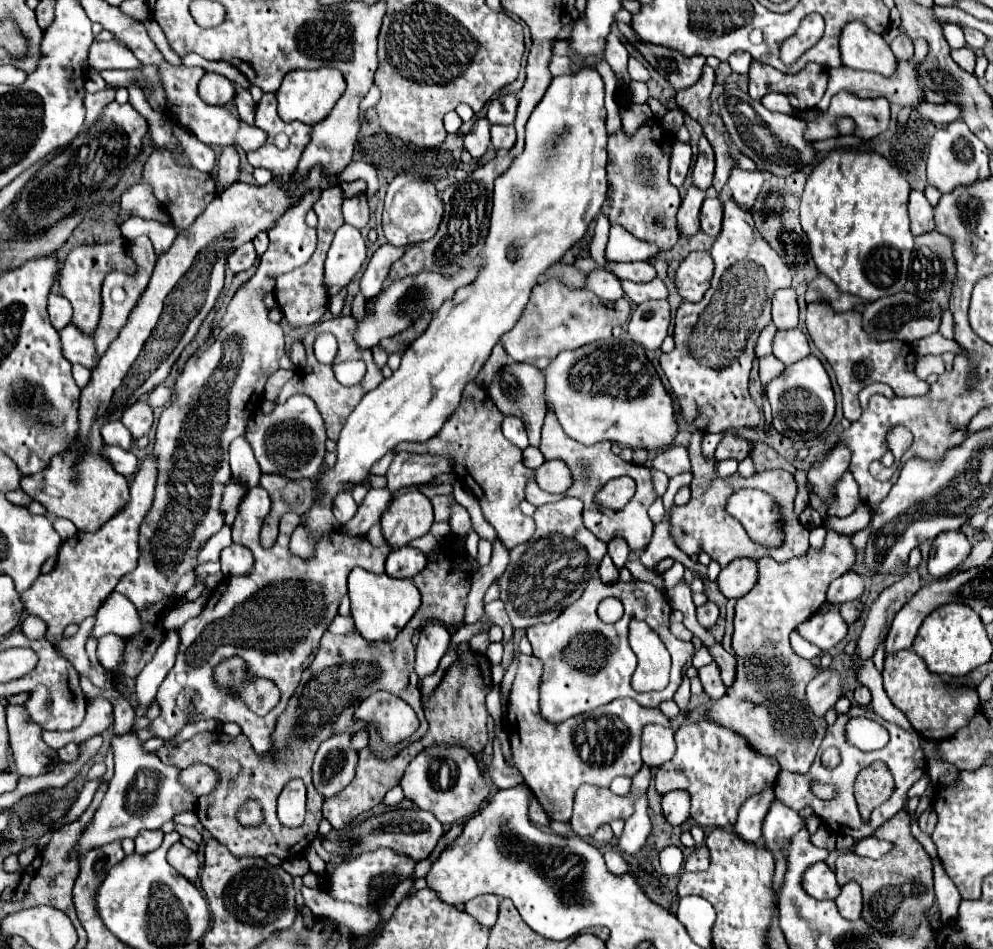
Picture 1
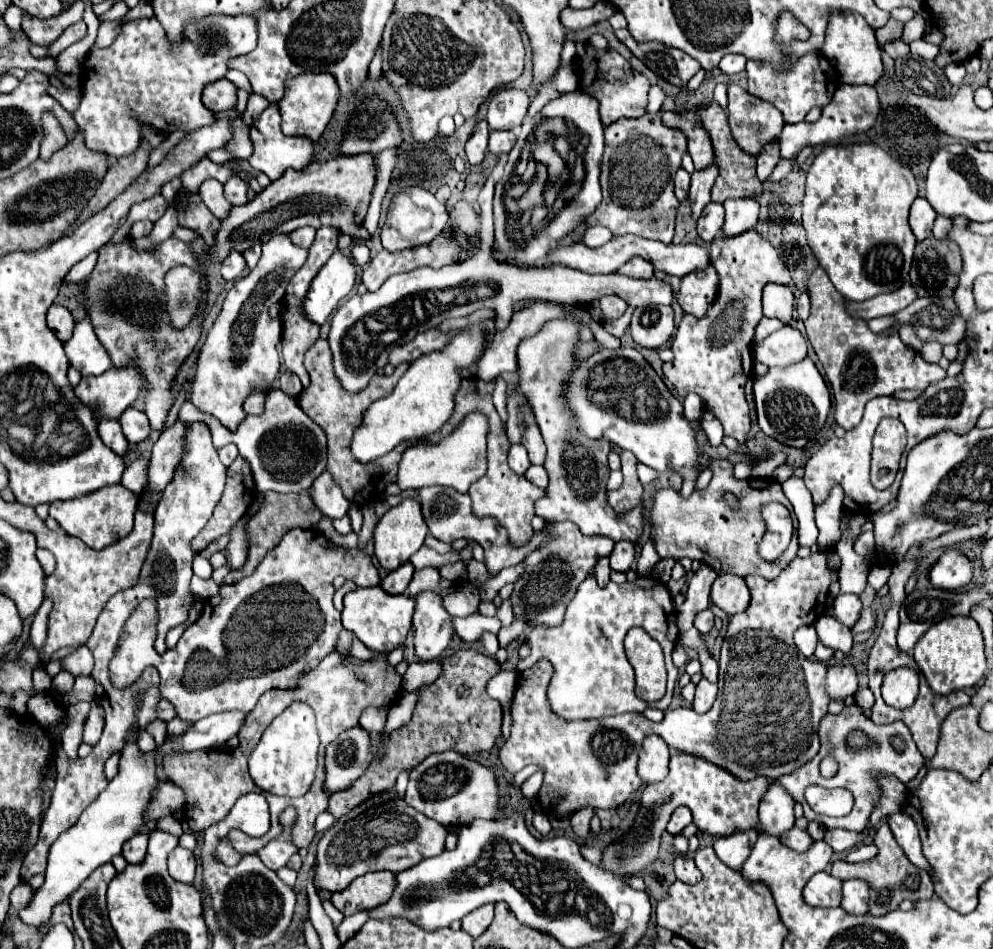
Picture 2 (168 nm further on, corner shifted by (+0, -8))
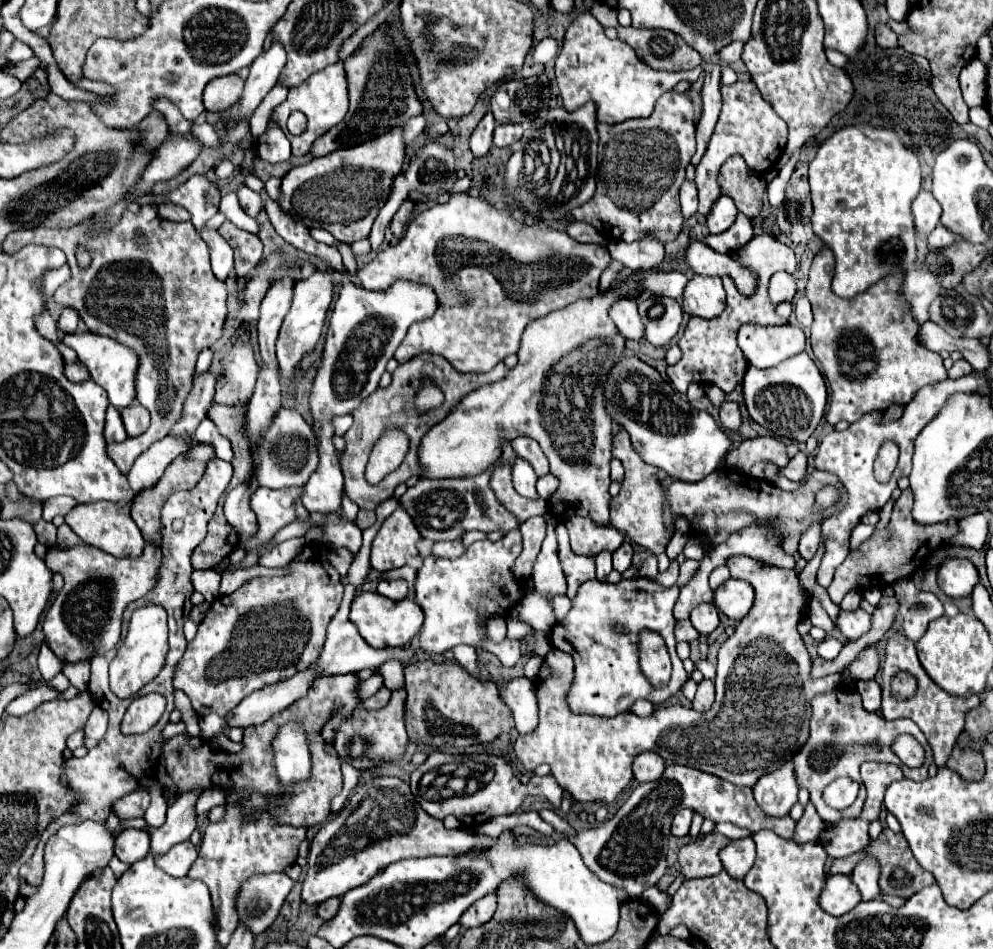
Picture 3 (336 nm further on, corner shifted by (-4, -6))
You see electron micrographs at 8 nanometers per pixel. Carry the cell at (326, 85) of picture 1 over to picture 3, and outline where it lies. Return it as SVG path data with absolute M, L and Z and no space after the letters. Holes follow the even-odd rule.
M335 62L327 68L323 68L321 72L315 72L313 76L309 76L309 80L305 80L303 84L299 84L297 88L289 88L289 96L283 104L279 104L271 118L275 118L275 122L279 122L279 128L285 130L289 142L291 142L291 150L293 150L293 156L303 156L311 150L313 142L323 136L327 130L331 130L333 126L337 126L345 114L347 114L347 108L349 108L349 90L347 90L347 78L345 78L345 68L343 68L343 62ZM293 110L301 110L305 116L307 116L307 130L299 136L293 136L289 134L285 122L289 118L289 114Z

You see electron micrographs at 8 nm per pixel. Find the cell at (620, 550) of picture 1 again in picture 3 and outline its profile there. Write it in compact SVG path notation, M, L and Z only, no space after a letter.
M623 542L615 552L613 552L613 568L617 572L625 572L631 566L631 556L633 556L633 548L629 542Z

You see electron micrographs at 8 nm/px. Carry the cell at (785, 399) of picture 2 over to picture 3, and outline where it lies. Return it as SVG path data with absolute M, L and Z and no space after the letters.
M801 352L765 370L749 366L741 384L743 384L745 408L751 420L771 430L775 436L785 436L795 442L805 442L825 414L825 406L827 406L825 380L819 368L815 366L815 362L807 356L807 352Z

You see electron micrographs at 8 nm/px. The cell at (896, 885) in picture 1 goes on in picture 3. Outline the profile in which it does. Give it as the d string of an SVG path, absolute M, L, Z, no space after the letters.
M885 828L881 832L881 836L861 852L857 852L851 856L844 858L837 858L833 860L831 868L829 868L829 876L835 876L835 874L851 875L857 862L865 856L875 856L881 864L881 878L879 878L879 886L883 892L887 894L895 894L895 896L901 896L901 898L909 898L911 894L919 892L921 888L925 886L931 886L935 882L935 878L931 878L931 874L927 870L923 870L919 866L919 862L913 858L911 854L911 848L907 846L907 840L903 838L903 834L897 834L897 832L891 832L889 828Z

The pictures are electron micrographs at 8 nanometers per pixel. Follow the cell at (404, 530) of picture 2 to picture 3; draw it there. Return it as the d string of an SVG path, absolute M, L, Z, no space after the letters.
M397 508L379 528L371 544L371 568L387 572L391 568L401 568L409 558L417 556L417 542L421 534L415 530L411 516Z

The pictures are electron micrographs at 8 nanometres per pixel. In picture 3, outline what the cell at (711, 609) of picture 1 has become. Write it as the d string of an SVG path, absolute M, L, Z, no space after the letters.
M707 602L707 604L695 606L695 610L691 612L691 624L699 634L705 634L705 636L711 634L719 626L719 612L715 604Z

